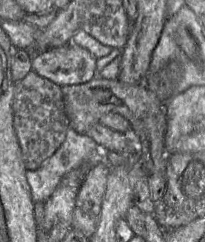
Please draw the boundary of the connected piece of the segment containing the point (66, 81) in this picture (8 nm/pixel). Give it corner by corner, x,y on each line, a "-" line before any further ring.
72,42
32,57
32,71
61,87
90,81
97,76
96,64
94,55

